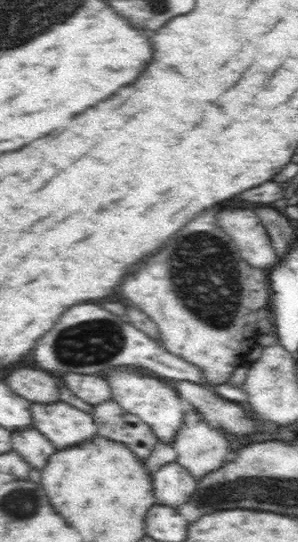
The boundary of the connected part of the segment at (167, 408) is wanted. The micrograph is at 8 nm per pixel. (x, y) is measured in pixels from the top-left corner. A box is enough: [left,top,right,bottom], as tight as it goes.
[102,369,191,444]

